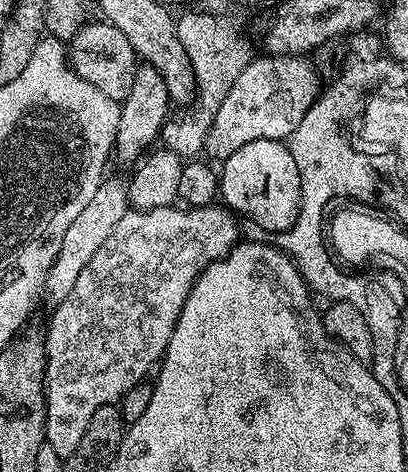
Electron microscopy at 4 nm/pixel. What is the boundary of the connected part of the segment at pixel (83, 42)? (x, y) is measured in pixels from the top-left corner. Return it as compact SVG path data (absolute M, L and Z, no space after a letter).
M108 22L100 23L82 24L73 39L68 41L69 66L79 78L91 82L95 90L107 94L107 98L122 102L130 94L131 86L134 85L139 57L137 51L131 46L131 42L127 42L127 34L123 34L123 30L119 30L114 24Z

